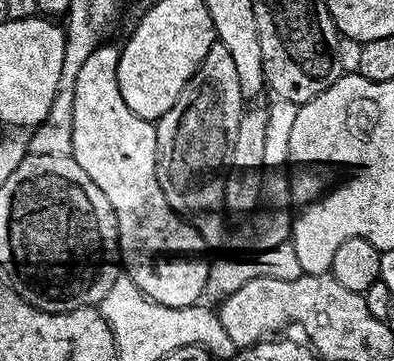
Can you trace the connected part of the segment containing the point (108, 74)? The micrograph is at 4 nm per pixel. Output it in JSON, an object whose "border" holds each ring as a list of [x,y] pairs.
{"border":[[[111,41],[104,42],[103,46],[93,49],[85,65],[81,65],[81,73],[77,73],[77,89],[73,97],[73,149],[70,156],[77,161],[77,165],[81,165],[81,169],[85,169],[85,173],[89,173],[89,181],[93,181],[93,185],[97,185],[97,189],[109,197],[109,205],[113,205],[113,213],[117,217],[121,263],[137,289],[161,305],[193,307],[204,298],[207,290],[209,263],[203,260],[205,244],[199,231],[180,212],[174,211],[165,201],[165,193],[161,193],[155,168],[155,123],[137,117],[137,113],[125,105],[125,97],[121,97],[117,81],[119,53],[118,46],[114,47]]]}

